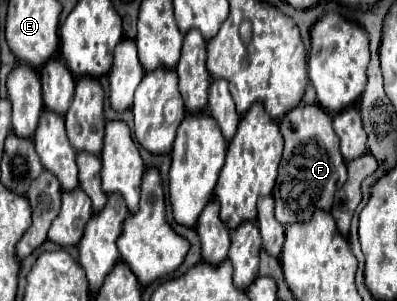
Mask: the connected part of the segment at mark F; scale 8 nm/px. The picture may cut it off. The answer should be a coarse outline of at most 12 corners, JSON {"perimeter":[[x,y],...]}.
{"perimeter":[[302,103],[280,121],[272,193],[282,225],[330,211],[346,181],[332,119]]}

